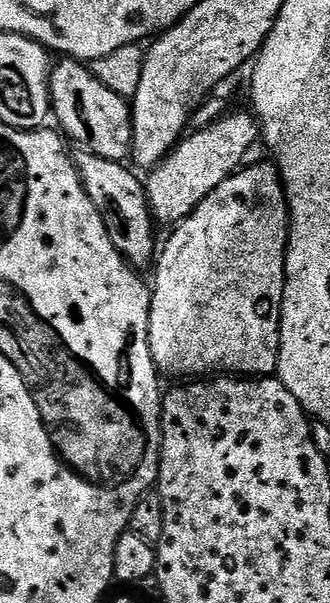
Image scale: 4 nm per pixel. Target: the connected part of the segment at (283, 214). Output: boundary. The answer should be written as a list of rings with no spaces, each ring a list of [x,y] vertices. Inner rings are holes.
[[[275,164],[250,165],[233,173],[222,183],[218,183],[218,187],[214,187],[214,191],[210,191],[210,195],[206,195],[206,199],[198,203],[194,212],[169,232],[173,233],[169,235],[165,245],[163,242],[159,250],[158,260],[154,265],[156,282],[153,280],[150,285],[152,310],[148,338],[152,358],[161,374],[169,373],[172,377],[184,377],[180,379],[200,379],[205,375],[247,375],[249,378],[259,379],[276,373],[280,358],[280,312],[284,298],[284,264],[288,254],[288,226],[290,224],[288,197],[284,193],[284,182]]]

